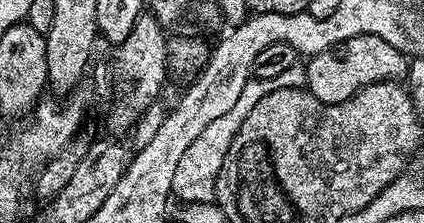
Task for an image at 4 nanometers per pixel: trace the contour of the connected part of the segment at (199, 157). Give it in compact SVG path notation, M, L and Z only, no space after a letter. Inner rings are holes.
M301 63L283 71L283 75L275 75L275 79L249 80L243 87L243 92L239 94L235 107L231 107L231 111L227 111L227 115L215 119L215 123L208 125L204 129L203 135L199 135L199 139L195 139L195 143L191 143L191 147L187 147L187 155L184 161L181 161L179 167L175 170L172 196L176 200L178 197L178 202L181 203L212 202L217 195L217 176L221 170L223 159L231 147L231 139L235 139L239 127L243 127L243 119L247 119L247 115L251 115L251 107L255 107L255 103L259 103L259 99L263 99L263 95L271 95L271 91L300 89L304 86L304 83L305 67Z

